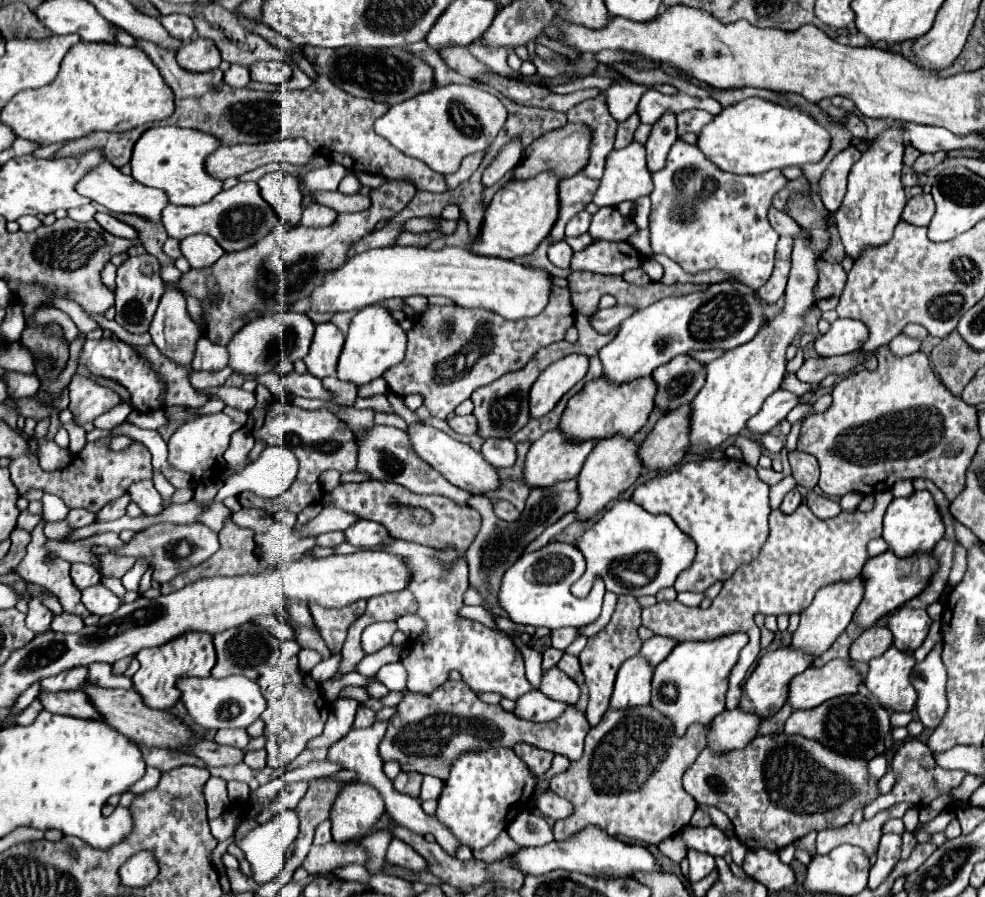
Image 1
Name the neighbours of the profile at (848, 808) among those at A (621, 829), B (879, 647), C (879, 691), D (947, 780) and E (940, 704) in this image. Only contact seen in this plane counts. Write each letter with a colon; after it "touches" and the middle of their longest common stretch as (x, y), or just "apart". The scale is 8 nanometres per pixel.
A: touches (683, 774)
B: apart
C: apart
D: touches (870, 801)
E: apart

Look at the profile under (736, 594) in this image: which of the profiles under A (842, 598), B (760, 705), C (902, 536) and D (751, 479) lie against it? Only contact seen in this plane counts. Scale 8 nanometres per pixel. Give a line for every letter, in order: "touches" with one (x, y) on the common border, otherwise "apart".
A: touches (824, 587)
B: touches (740, 692)
C: touches (884, 515)
D: touches (759, 550)

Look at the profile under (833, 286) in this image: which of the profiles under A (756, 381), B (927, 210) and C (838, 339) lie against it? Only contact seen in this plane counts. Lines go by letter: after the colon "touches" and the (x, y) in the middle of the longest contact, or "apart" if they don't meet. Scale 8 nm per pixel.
A: touches (816, 280)
B: apart
C: apart

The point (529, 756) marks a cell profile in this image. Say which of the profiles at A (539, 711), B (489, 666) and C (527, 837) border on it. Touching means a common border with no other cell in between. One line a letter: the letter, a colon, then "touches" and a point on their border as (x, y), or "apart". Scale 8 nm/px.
A: apart
B: apart
C: apart

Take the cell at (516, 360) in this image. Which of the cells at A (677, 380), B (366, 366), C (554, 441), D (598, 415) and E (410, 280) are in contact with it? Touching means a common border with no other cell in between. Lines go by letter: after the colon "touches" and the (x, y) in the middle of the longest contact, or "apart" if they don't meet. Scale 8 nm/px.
A: apart
B: touches (403, 356)
C: apart
D: apart
E: touches (501, 315)

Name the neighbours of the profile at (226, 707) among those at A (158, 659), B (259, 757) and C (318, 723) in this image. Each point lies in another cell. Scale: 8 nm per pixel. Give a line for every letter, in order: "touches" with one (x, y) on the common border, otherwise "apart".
A: touches (186, 677)
B: apart
C: touches (249, 679)

